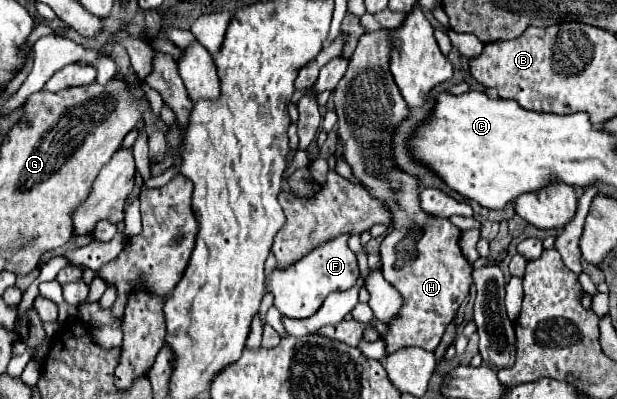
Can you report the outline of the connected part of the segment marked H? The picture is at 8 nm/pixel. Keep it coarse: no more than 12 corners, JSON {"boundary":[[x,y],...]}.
{"boundary":[[366,32],[334,90],[352,174],[392,214],[388,352],[436,350],[472,286],[460,230],[392,156],[410,110],[394,32]]}

